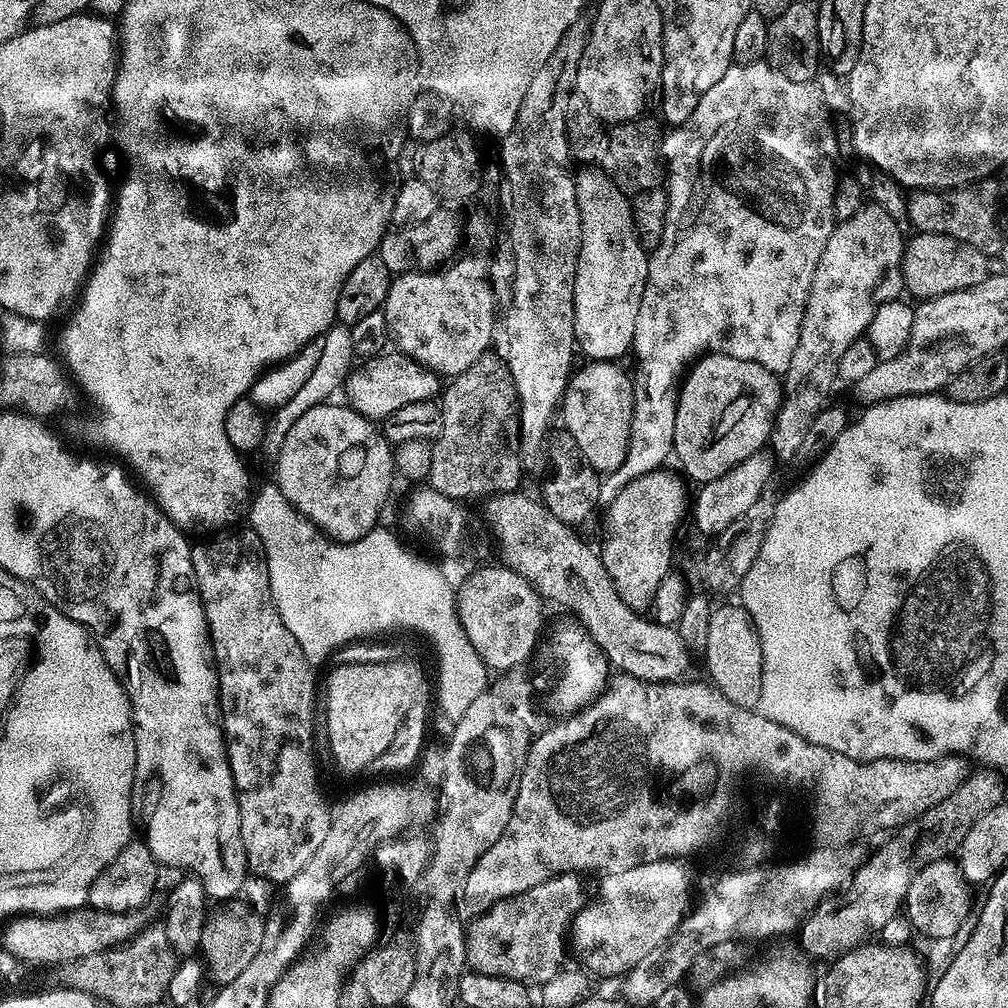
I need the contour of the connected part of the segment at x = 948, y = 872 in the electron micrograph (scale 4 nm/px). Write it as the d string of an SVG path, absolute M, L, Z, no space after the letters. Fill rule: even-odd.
M955 859L930 862L910 882L906 897L906 915L917 933L929 936L932 940L948 940L960 932L968 911L972 908L972 900L968 897L970 885L965 880L959 863Z

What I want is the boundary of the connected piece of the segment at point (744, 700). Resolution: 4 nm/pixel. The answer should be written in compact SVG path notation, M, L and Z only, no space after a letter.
M739 603L724 604L713 607L710 618L709 637L702 651L702 657L708 662L708 676L711 683L726 698L743 708L759 709L762 698L762 642L758 638L758 630L750 618L750 614Z

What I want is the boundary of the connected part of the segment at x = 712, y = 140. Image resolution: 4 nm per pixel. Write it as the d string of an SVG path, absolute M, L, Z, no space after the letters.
M767 62L758 64L733 63L731 68L702 94L698 106L683 122L671 129L672 133L662 140L662 159L666 165L666 191L668 193L668 209L666 210L666 226L662 230L662 238L656 248L651 249L648 257L648 273L646 286L642 290L642 302L638 306L638 322L634 322L634 338L632 339L631 355L636 355L636 372L634 371L634 410L630 422L630 446L626 450L626 462L618 466L618 470L607 473L600 482L600 497L597 509L606 510L614 502L634 478L642 474L657 471L673 455L675 442L675 408L677 391L681 381L688 372L690 365L699 360L705 353L717 352L732 355L738 359L748 359L764 366L766 370L783 374L790 366L794 350L798 346L799 331L802 330L803 312L810 298L811 280L814 278L815 267L822 257L822 250L830 239L830 234L837 226L834 214L834 194L838 183L836 176L836 128L832 125L832 112L828 109L828 100L820 93L819 83L807 80L794 82L786 78L777 68Z

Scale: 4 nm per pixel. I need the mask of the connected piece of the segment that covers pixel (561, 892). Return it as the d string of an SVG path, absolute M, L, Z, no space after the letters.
M563 872L522 894L511 896L503 903L491 905L485 911L488 913L478 917L472 928L470 924L467 929L467 967L474 972L528 981L536 986L555 980L562 971L564 931L567 928L569 931L574 917L585 907L584 888L580 880L575 872Z

